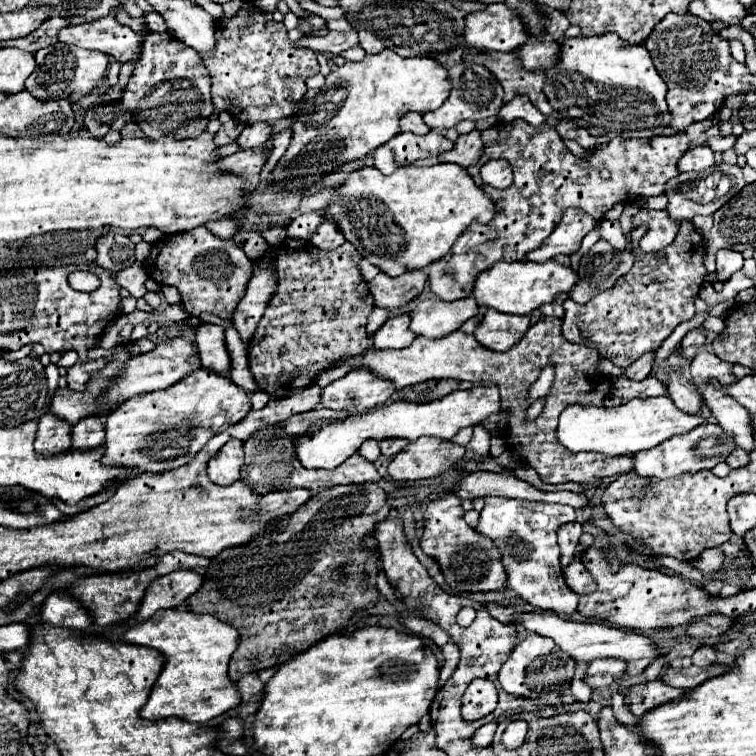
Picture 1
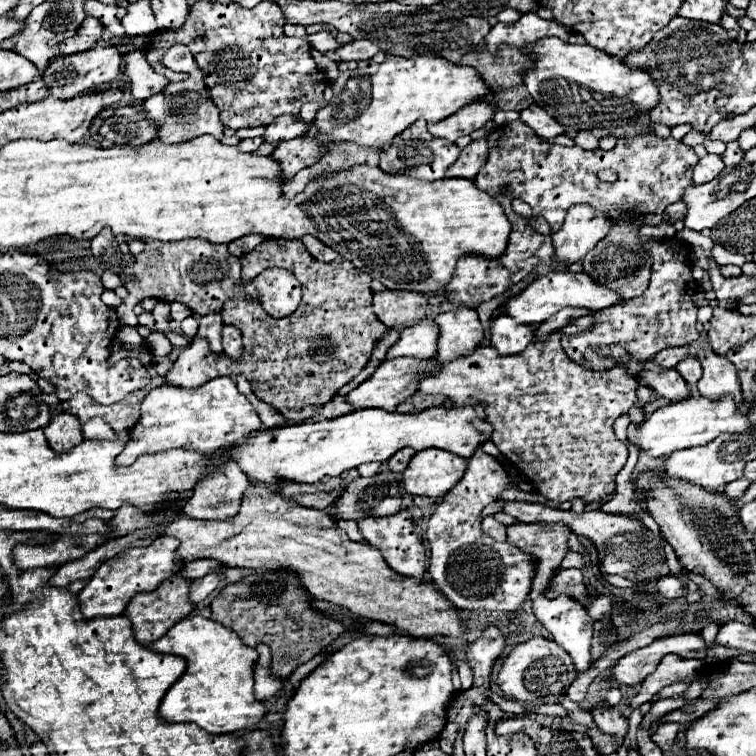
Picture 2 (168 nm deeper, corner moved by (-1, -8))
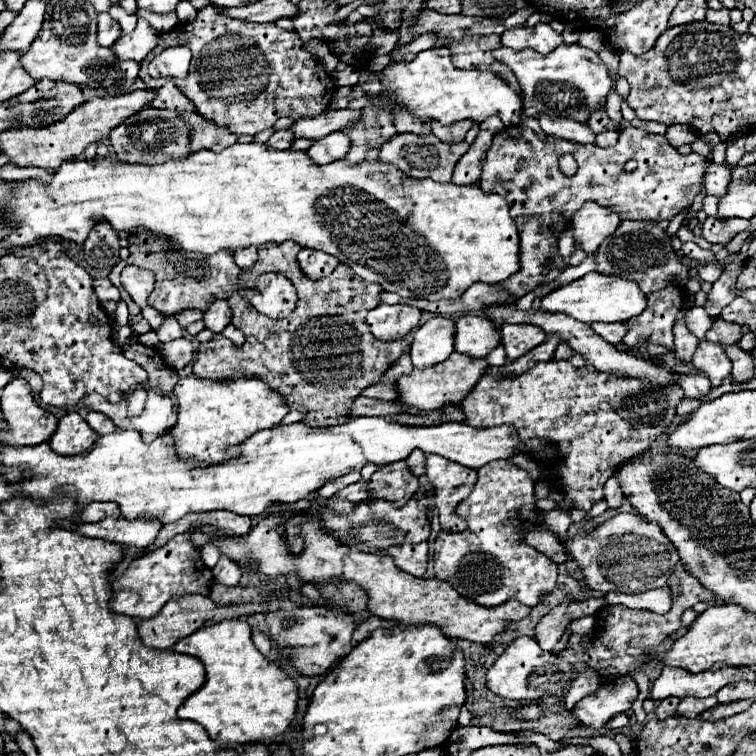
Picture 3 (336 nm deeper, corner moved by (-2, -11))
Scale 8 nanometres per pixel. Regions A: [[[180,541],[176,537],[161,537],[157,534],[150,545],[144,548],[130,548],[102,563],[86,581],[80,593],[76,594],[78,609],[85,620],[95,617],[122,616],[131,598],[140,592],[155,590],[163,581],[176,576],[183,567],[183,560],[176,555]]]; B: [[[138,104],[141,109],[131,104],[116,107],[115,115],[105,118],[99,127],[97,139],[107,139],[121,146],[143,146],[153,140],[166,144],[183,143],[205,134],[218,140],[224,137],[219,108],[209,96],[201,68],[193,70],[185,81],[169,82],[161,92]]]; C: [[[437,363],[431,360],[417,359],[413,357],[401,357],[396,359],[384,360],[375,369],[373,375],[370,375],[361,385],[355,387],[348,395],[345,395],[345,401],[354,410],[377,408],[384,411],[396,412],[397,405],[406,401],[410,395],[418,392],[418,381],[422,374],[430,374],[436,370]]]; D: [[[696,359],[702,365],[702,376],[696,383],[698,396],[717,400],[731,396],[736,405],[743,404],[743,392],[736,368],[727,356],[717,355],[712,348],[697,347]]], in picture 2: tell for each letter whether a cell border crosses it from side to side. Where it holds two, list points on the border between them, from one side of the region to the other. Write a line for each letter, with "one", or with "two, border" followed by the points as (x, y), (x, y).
A: one
B: two, border (141, 108), (156, 126), (157, 139)
C: one
D: one

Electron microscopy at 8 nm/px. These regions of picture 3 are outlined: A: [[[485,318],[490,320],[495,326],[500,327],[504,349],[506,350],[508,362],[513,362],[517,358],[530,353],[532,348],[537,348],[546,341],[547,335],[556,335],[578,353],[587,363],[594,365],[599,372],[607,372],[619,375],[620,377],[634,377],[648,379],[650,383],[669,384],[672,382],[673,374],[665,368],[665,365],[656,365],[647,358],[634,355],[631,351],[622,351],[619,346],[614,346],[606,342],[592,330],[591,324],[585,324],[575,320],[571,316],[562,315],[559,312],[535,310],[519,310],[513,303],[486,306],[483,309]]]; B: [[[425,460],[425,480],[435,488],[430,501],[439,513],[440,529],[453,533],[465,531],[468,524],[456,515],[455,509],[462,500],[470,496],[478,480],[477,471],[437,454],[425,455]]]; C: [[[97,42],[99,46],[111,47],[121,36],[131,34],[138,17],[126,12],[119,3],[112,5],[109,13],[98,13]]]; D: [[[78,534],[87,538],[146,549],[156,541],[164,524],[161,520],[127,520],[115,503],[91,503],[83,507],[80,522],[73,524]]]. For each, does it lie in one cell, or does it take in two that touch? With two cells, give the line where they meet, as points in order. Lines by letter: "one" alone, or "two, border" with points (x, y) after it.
A: two, border (498, 326), (504, 322), (532, 323), (538, 325), (547, 334)
B: one
C: two, border (109, 12), (117, 23), (123, 34)
D: two, border (120, 515), (103, 516), (94, 522), (80, 522)

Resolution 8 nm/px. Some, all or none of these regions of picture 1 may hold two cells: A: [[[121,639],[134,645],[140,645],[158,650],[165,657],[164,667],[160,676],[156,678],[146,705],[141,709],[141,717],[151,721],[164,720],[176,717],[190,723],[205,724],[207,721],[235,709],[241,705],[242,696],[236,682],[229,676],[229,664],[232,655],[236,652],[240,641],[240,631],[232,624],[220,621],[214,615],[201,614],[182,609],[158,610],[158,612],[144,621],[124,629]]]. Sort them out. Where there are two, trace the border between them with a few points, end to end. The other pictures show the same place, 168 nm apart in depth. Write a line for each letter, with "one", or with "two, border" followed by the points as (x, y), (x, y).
A: one

